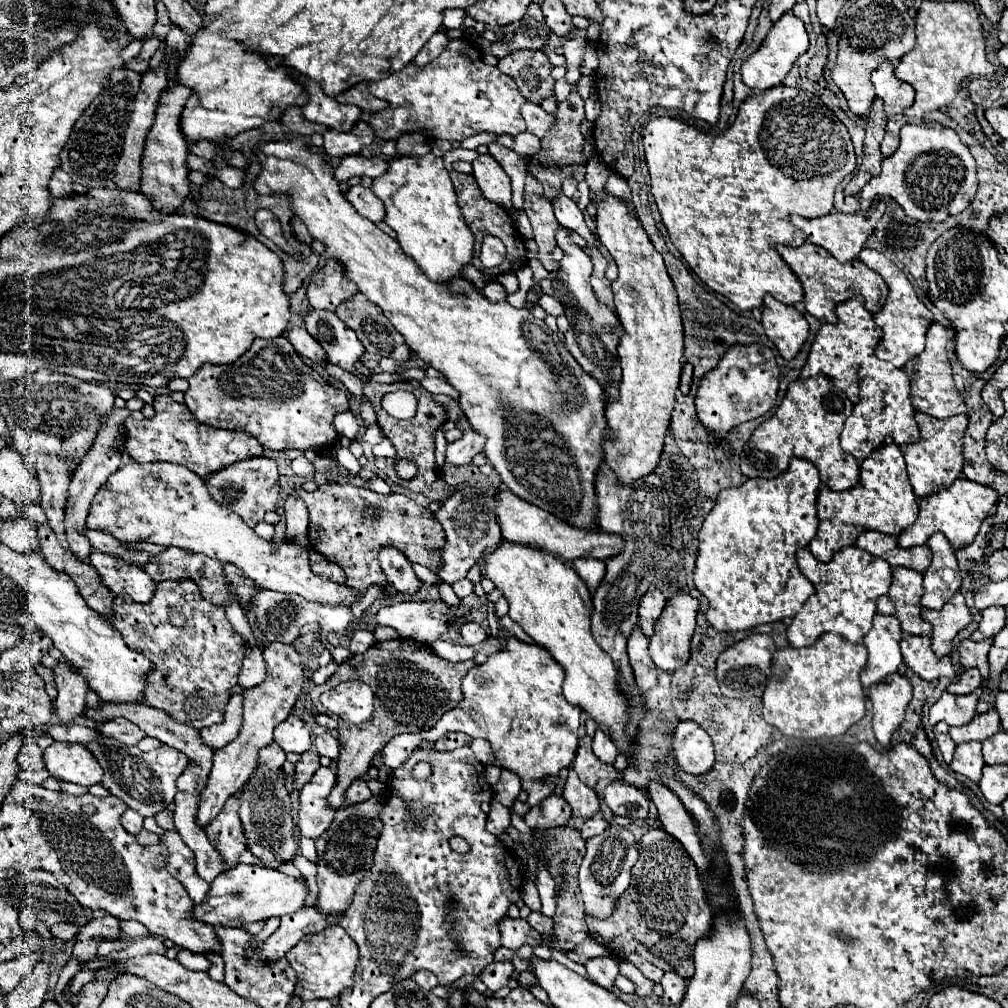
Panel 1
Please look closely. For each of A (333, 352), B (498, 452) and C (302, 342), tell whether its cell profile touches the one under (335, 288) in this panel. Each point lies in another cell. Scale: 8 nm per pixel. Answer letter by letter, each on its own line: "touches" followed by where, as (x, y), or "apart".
A: touches (323, 308)
B: touches (344, 272)
C: apart

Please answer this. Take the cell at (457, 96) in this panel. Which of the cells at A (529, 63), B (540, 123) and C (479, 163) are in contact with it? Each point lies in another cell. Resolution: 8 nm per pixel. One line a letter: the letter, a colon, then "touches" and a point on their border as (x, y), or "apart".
A: touches (513, 80)
B: touches (522, 116)
C: apart

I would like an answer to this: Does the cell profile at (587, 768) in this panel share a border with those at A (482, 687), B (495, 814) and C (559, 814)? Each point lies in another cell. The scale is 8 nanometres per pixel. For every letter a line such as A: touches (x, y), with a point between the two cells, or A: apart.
A: touches (575, 752)
B: apart
C: apart

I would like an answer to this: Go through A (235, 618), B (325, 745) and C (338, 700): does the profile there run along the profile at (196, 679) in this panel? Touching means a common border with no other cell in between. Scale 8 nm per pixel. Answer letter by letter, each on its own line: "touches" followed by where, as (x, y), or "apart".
A: touches (232, 624)
B: apart
C: apart

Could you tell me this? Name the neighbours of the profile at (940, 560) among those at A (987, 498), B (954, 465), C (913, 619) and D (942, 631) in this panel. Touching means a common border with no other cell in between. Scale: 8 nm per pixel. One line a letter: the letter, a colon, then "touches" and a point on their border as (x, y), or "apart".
A: touches (944, 535)
B: apart
C: touches (922, 592)
D: touches (943, 603)

